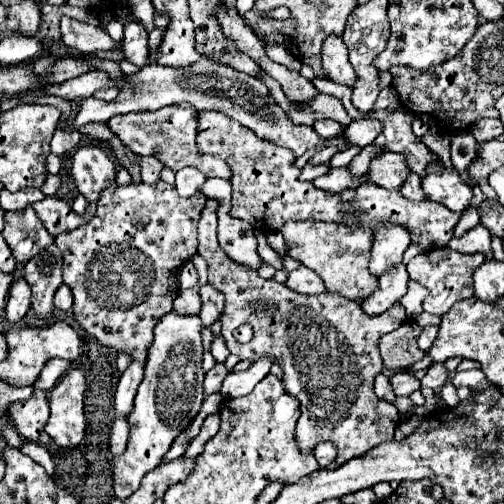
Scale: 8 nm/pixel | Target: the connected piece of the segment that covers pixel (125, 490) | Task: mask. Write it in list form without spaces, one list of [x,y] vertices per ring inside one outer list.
[[[175,312],[165,314],[155,326],[155,340],[149,346],[149,358],[145,364],[145,378],[137,390],[133,412],[127,416],[129,442],[121,456],[113,458],[113,490],[119,500],[131,496],[141,478],[161,464],[171,442],[183,432],[205,398],[203,378],[203,346],[201,346],[201,320],[199,316],[181,316]]]

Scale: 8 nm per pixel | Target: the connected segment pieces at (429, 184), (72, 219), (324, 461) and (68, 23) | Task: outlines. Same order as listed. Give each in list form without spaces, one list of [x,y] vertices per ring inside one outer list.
[[[441,158],[427,164],[427,174],[421,178],[421,190],[429,200],[451,210],[465,210],[473,196],[471,188],[459,178],[455,168],[447,168]]]
[[[47,196],[45,200],[33,204],[33,208],[41,218],[43,226],[49,230],[49,234],[57,236],[61,232],[69,232],[81,224],[88,223],[96,214],[97,203],[98,201],[89,204],[81,216],[71,210],[71,206],[59,196]]]
[[[323,442],[323,444],[319,444],[319,446],[313,450],[313,454],[317,456],[319,468],[327,468],[327,466],[335,460],[337,450],[333,448],[333,444],[331,444],[331,442]]]
[[[61,18],[61,40],[69,48],[77,48],[79,52],[95,52],[95,50],[111,50],[115,48],[115,42],[109,38],[109,34],[93,24],[83,24],[79,20]]]

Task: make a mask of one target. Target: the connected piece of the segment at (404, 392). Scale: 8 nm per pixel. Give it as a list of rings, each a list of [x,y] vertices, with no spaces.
[[[395,372],[389,378],[391,390],[395,392],[395,396],[411,396],[415,390],[419,390],[419,380],[409,376],[407,372]]]

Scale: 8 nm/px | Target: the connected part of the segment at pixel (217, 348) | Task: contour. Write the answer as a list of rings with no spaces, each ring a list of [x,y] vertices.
[[[213,336],[211,354],[213,354],[213,358],[215,358],[217,362],[223,362],[223,360],[229,356],[229,350],[227,350],[227,346],[225,346],[225,342],[223,342],[221,336]]]

